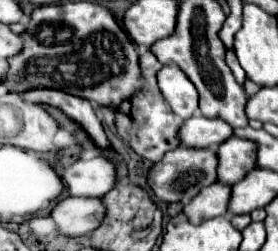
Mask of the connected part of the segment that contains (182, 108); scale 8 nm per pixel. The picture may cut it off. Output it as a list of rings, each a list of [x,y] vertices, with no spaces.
[[[164,65],[156,77],[160,93],[172,111],[182,119],[192,117],[198,109],[198,91],[192,87],[190,79],[186,79],[186,73],[180,67]]]

